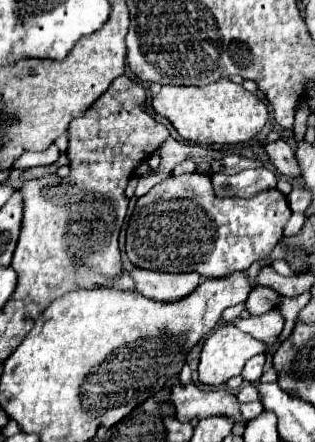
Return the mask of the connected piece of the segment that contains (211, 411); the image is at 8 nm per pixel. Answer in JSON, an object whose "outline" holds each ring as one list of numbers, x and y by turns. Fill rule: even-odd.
{"outline":[[174,380,170,400,176,406,176,418,180,422,190,422,194,418,202,420,208,416,228,416,236,422,244,420,238,410,236,396,226,390,204,392,194,382,182,386,180,380]]}

